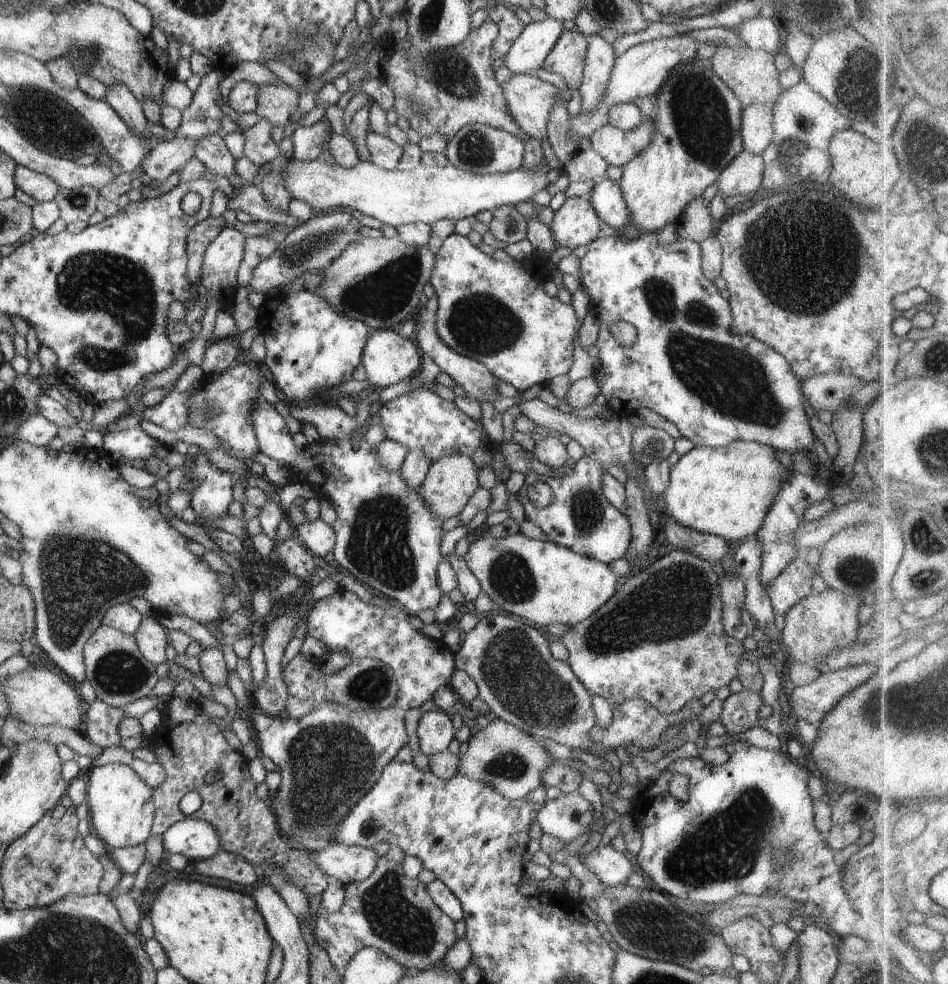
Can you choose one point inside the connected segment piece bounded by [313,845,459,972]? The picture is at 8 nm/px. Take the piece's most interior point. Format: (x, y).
(389, 911)

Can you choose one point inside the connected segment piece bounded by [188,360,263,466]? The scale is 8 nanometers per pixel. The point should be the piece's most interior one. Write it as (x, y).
(235, 391)

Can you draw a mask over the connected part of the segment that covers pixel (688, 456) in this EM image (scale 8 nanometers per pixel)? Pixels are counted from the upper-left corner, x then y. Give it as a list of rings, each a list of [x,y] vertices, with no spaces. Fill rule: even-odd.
[[[737,440],[723,447],[695,446],[671,466],[668,488],[660,498],[664,514],[692,530],[719,536],[730,545],[756,536],[781,482],[789,477],[775,452],[756,441]]]

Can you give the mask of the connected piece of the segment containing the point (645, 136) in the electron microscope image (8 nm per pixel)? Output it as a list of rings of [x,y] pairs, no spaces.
[[[654,114],[646,116],[637,127],[622,130],[612,125],[601,126],[591,134],[592,148],[613,167],[624,168],[640,151],[643,151],[655,135]]]

